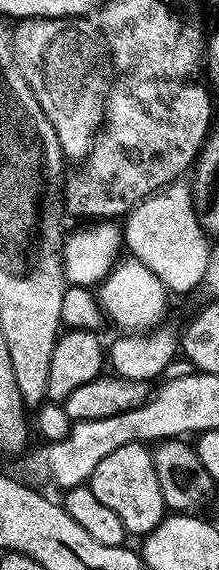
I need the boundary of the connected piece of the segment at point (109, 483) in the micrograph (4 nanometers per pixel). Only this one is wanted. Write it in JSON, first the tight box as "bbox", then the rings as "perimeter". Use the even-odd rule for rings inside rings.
{"bbox":[89,442,165,537],"perimeter":[[[146,442],[121,445],[121,449],[113,449],[113,453],[93,469],[89,480],[93,495],[120,518],[126,534],[131,537],[146,537],[165,518],[163,494],[151,453],[152,448]]]}

